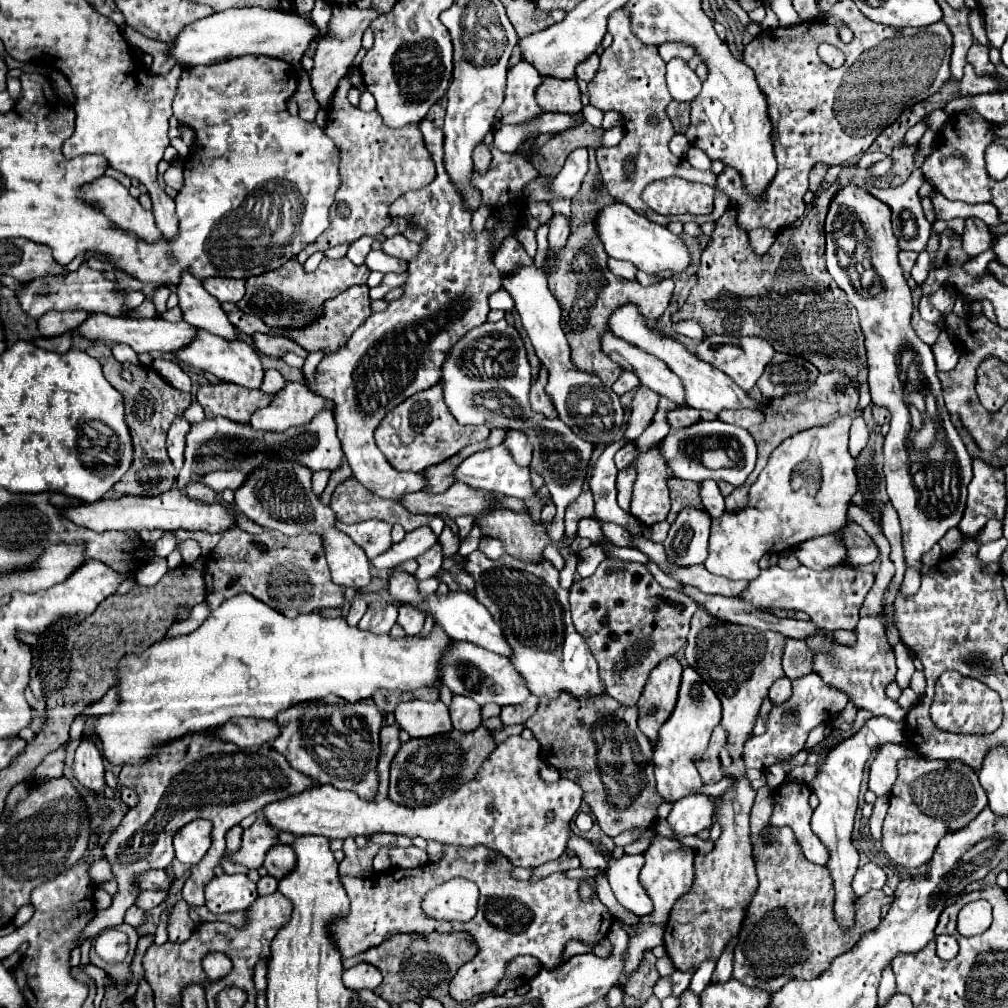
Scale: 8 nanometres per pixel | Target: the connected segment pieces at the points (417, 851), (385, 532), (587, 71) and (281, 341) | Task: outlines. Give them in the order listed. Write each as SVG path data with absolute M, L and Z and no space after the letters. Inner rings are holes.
M416 845L394 847L390 851L390 861L392 861L392 867L412 869L412 867L420 867L420 865L428 863L428 853Z
M370 519L362 521L358 525L346 525L346 533L354 539L356 545L360 545L368 559L374 559L378 553L384 553L392 541L390 541L390 525L386 521Z
M592 53L592 57L588 57L588 61L580 61L580 65L576 67L576 77L590 81L598 69L598 59L600 57L596 53Z
M254 333L252 339L254 339L254 345L260 349L260 353L270 355L270 357L284 357L286 353L296 353L302 359L308 357L308 353L298 343L294 343L292 339L288 339L284 335L270 337L264 333Z

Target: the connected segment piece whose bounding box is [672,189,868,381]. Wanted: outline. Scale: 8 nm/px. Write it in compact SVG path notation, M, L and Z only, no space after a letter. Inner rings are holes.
M836 189L820 193L808 215L798 225L782 229L764 255L754 253L748 233L736 227L736 211L726 209L702 251L696 285L672 321L692 319L706 335L764 337L776 351L800 355L814 363L820 373L840 371L858 381L860 369L868 367L864 333L856 309L832 281L824 259L824 217L834 193Z

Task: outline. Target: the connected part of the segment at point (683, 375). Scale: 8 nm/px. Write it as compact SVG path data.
M632 303L620 305L616 311L612 311L612 315L608 319L608 327L614 335L626 339L628 343L632 343L632 345L640 347L642 351L664 361L672 369L672 373L676 373L680 377L684 391L686 391L686 401L688 401L690 407L706 409L706 411L712 411L712 413L718 413L722 409L746 409L746 407L762 409L762 405L756 405L754 399L750 399L750 395L744 393L728 375L724 375L716 367L708 365L706 361L700 361L692 351L686 349L684 343L680 343L676 337L660 331L658 325L650 327L650 321L640 313L640 307L632 305Z

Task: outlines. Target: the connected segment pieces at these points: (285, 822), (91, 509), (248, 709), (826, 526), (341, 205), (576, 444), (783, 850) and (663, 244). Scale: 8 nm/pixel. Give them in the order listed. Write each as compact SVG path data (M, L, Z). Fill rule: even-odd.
M520 735L508 737L484 761L478 775L464 783L456 793L428 807L404 807L390 799L360 801L356 793L338 791L332 785L318 785L284 801L274 801L264 807L266 821L280 831L294 835L324 835L328 839L346 839L356 835L372 835L378 831L400 833L406 837L420 835L440 843L474 847L478 843L500 851L516 867L538 867L560 857L566 851L568 825L576 815L582 789L564 777L556 783L546 783L538 777L540 743ZM546 811L554 811L556 819L546 821Z
M178 487L172 491L166 491L158 497L120 497L120 499L100 499L96 503L86 503L80 507L70 507L64 513L70 521L74 521L80 527L88 527L92 531L106 531L106 529L120 529L120 531L142 531L142 529L188 529L188 531L210 531L210 533L222 533L228 527L234 525L234 517L220 507L204 505L198 501L192 501L180 493Z
M240 593L214 609L196 631L162 639L140 655L124 655L118 665L122 703L114 713L98 719L94 735L110 763L142 763L162 743L180 739L186 733L202 733L220 727L232 717L274 719L280 711L296 703L318 701L330 693L346 701L362 701L372 697L376 689L414 691L424 685L438 685L436 661L446 645L448 635L438 627L434 627L428 637L392 639L388 635L372 635L358 627L350 627L342 617L308 613L288 619L262 601L256 601L256 597Z
M836 417L832 425L820 425L820 429L806 429L794 437L788 437L768 459L768 465L762 469L760 477L750 489L748 507L736 513L725 511L721 517L712 519L712 533L708 545L708 557L704 567L728 579L744 579L752 581L758 577L758 561L764 553L780 553L786 549L794 549L798 543L828 535L838 531L846 521L846 509L852 495L858 491L858 479L854 475L854 459L848 451L848 431L852 425L852 417Z
M340 81L332 105L328 107L326 135L342 149L340 175L342 185L330 207L330 227L304 251L298 253L298 261L304 263L312 253L326 251L334 245L350 245L362 235L378 237L390 225L388 207L404 193L422 189L434 179L432 157L424 145L418 125L406 125L404 129L388 129L380 121L380 113L362 111L350 105L346 99L350 83Z
M504 319L496 323L484 323L472 331L468 331L452 349L448 361L442 367L442 385L444 385L444 401L452 415L462 425L486 425L490 429L502 427L502 429L518 429L524 431L534 447L534 457L530 461L530 469L536 469L540 477L544 477L544 485L548 487L554 503L556 503L556 517L550 523L548 537L552 537L552 545L562 553L564 557L564 569L560 571L560 585L564 589L570 589L576 573L578 557L572 553L570 547L564 547L564 511L566 507L578 499L582 493L582 485L586 481L588 473L588 461L592 457L594 445L580 439L566 423L560 419L548 419L530 407L528 391L530 391L530 365L526 359L524 343L514 327L510 327ZM482 339L492 339L492 345L488 347L494 355L494 377L472 377L466 373L468 363L468 349L482 349Z
M762 787L756 791L750 817L758 889L748 903L744 923L738 933L732 977L748 987L762 989L772 995L790 979L814 979L824 973L832 959L850 951L862 933L880 923L880 909L884 903L892 903L894 895L872 891L858 897L854 925L846 931L834 915L834 885L828 867L812 865L812 861L800 853L800 845L796 845L796 837L788 827L782 827L782 837L778 837L772 845L764 843L762 829L770 823L770 815L772 791L770 787Z
M624 203L604 205L596 213L594 229L598 231L598 237L600 237L604 249L610 257L630 261L632 265L636 265L644 273L660 273L664 269L680 273L690 263L688 249L686 249L686 245L682 243L682 239L678 235L670 233L666 227L662 227L658 223L648 221L644 215L634 213L634 209L630 209Z

